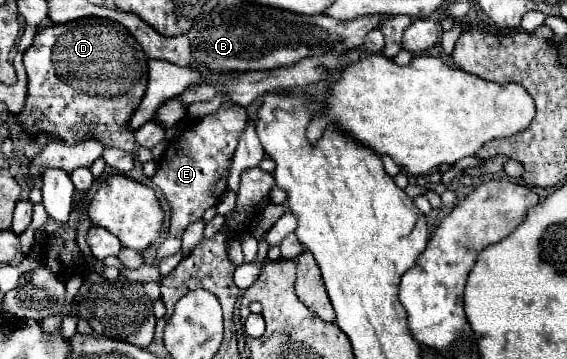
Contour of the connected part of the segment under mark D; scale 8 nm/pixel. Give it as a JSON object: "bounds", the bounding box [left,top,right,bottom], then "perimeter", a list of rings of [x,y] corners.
{"bounds":[16,17,148,153],"perimeter":[[[84,17],[64,25],[44,27],[36,33],[28,53],[24,53],[24,65],[28,71],[28,97],[16,115],[16,123],[30,137],[52,133],[52,139],[66,139],[66,143],[98,137],[104,147],[120,147],[128,153],[136,151],[134,129],[128,127],[128,119],[140,105],[148,85],[148,55],[124,25],[100,17]]]}

